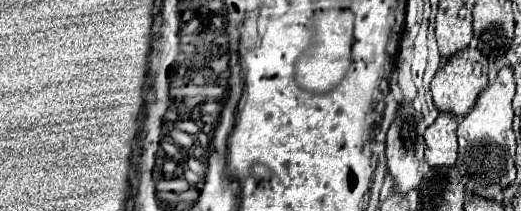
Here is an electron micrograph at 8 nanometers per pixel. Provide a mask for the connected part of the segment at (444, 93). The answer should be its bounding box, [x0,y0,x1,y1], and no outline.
[432,47,488,117]

